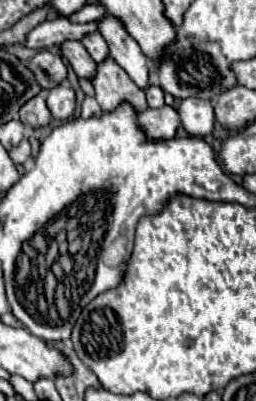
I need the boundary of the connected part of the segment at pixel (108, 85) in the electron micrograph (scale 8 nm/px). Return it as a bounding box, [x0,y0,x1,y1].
[92,58,148,112]

